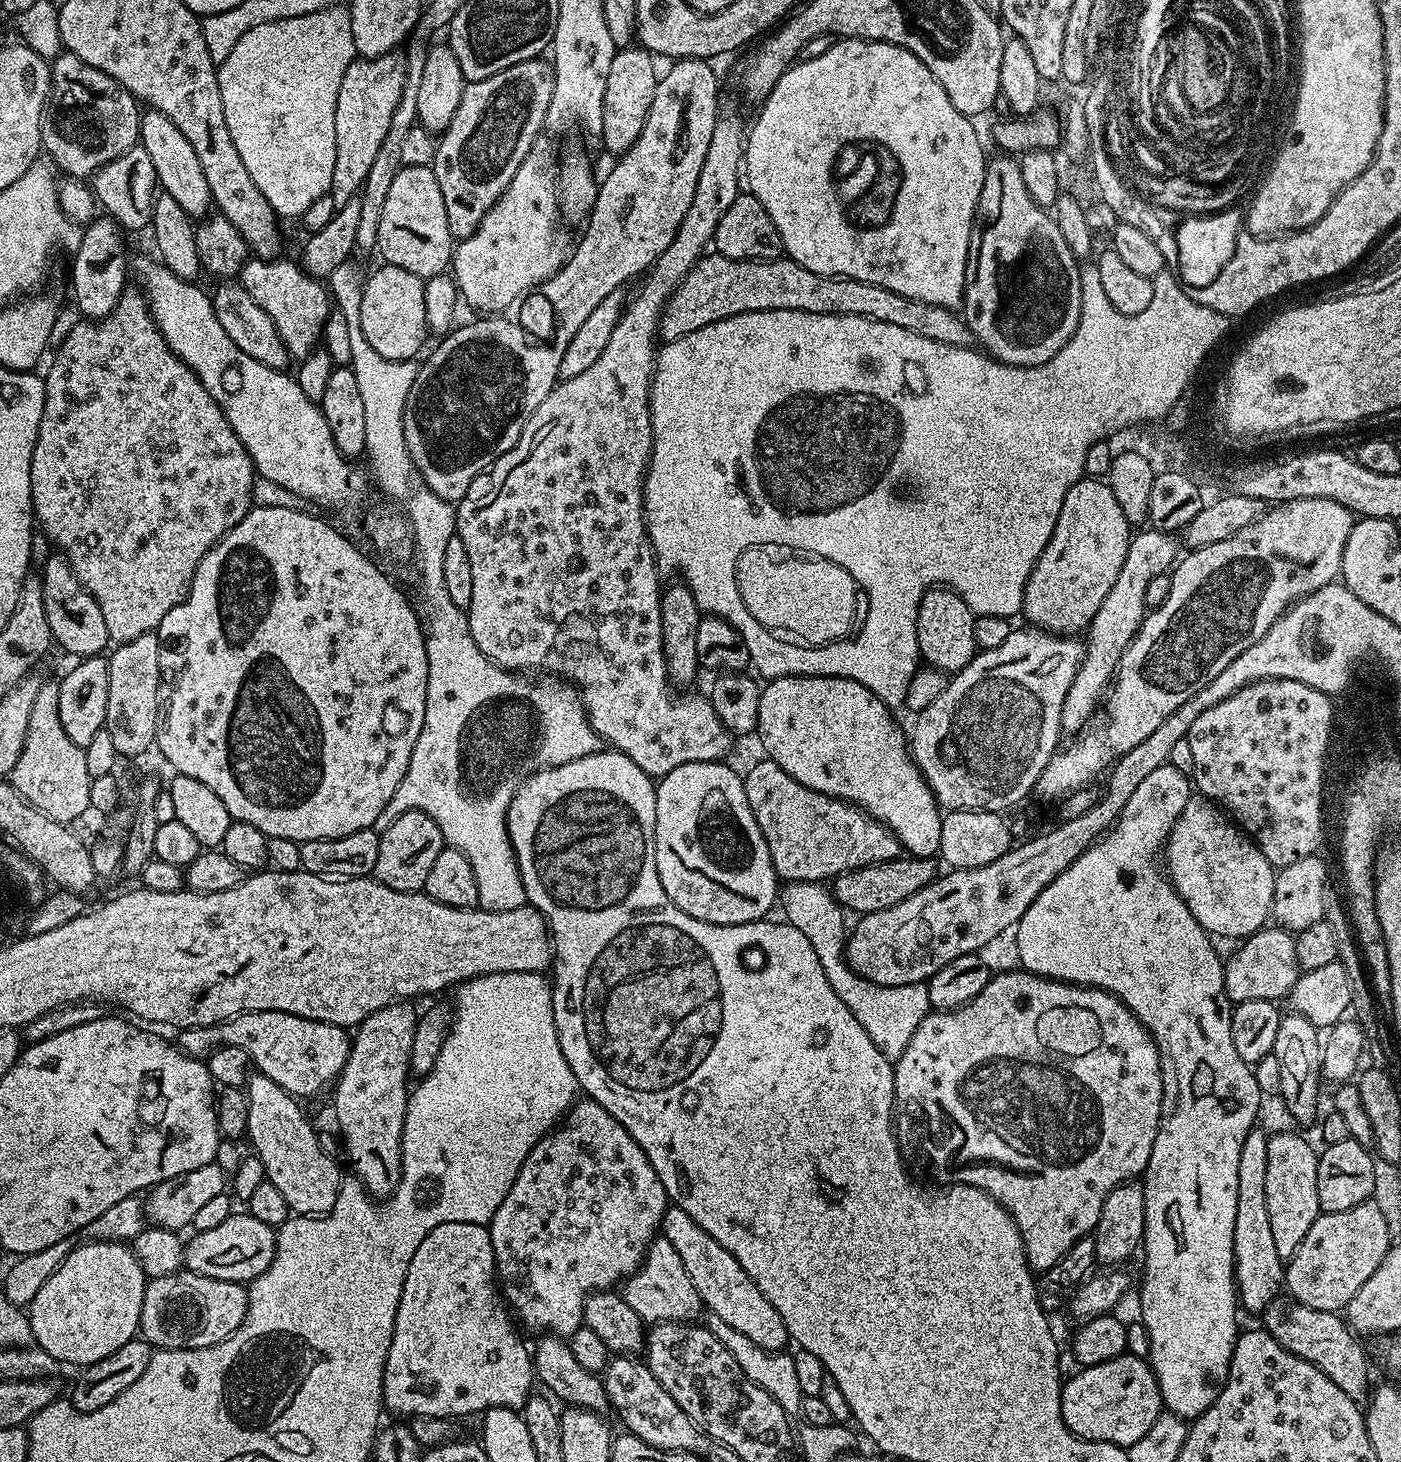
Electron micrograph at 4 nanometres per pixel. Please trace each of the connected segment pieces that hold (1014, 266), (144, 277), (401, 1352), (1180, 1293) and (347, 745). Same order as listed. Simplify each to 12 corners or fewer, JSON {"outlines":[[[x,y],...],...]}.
{"outlines":[[[1012,158],[989,159],[962,315],[993,360],[1050,362],[1080,264]],[[152,256],[162,338],[255,475],[340,508],[369,477],[287,371],[238,350],[212,297]],[[434,1226],[386,1354],[396,1418],[523,1409],[487,1227]],[[1163,764],[1034,898],[1019,967],[1160,1055],[1140,1316],[1169,1413],[1236,1345],[1238,1154],[1262,1097],[1225,961],[1158,857]],[[253,507],[160,639],[155,747],[269,838],[375,825],[404,592]]]}

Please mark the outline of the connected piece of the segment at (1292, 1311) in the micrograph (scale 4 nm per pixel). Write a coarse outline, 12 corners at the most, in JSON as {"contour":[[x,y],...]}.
{"contour":[[1277,1298],[1263,1331],[1369,1399],[1368,1356],[1337,1313]]}

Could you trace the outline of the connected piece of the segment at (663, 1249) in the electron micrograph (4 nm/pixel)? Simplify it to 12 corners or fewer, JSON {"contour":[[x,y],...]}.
{"contour":[[653,1240],[623,1281],[649,1325],[696,1322],[705,1311],[678,1250]]}

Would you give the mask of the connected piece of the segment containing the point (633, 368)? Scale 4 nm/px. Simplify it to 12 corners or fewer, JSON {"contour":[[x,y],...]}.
{"contour":[[741,195],[694,202],[590,370],[470,482],[470,634],[578,689],[653,778],[723,761],[672,696],[644,521],[664,304]]}

